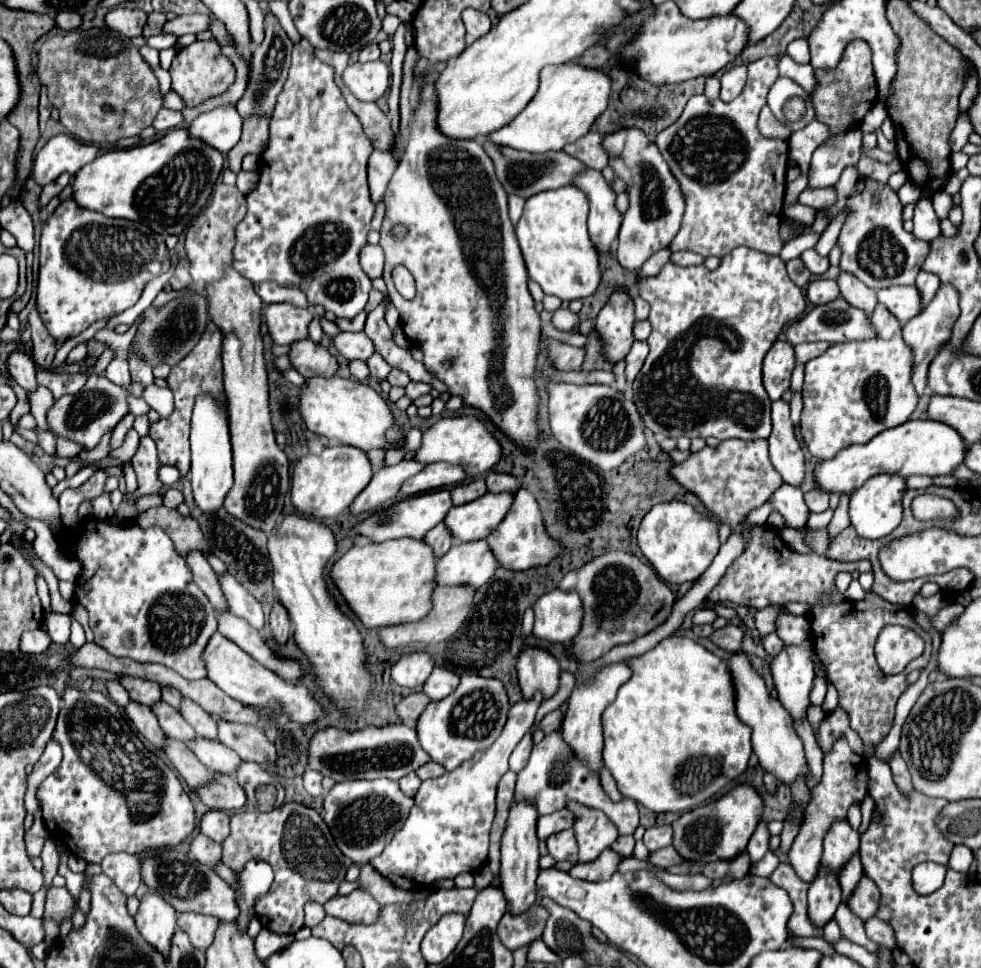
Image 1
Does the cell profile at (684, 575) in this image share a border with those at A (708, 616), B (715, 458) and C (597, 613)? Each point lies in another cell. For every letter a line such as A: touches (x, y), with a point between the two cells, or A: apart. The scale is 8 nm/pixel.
A: apart
B: touches (715, 518)
C: touches (655, 571)

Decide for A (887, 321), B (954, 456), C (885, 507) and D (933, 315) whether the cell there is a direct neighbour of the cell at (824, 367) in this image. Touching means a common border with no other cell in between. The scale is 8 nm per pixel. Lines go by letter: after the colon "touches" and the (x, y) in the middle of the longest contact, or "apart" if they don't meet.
A: touches (888, 338)
B: touches (865, 442)
C: apart
D: touches (912, 363)

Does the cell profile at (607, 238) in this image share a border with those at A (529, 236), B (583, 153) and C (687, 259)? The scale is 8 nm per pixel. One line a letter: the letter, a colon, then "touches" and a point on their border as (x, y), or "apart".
A: touches (587, 217)
B: touches (593, 168)
C: apart

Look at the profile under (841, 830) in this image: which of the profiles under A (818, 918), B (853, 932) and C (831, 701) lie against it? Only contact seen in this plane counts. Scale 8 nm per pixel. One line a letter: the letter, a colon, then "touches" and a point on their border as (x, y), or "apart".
A: touches (829, 870)
B: apart
C: apart

